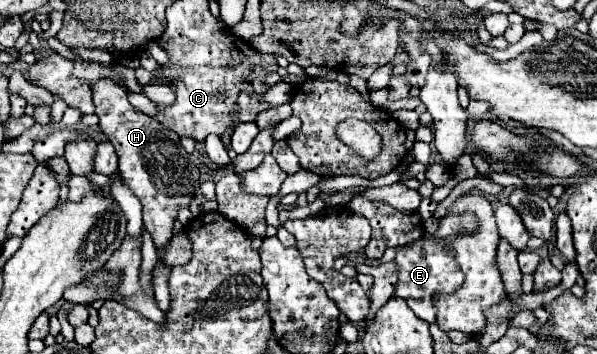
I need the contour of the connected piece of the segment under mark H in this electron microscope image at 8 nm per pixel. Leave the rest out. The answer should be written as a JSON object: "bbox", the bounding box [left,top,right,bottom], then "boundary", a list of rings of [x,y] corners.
{"bbox":[92,80,200,250],"boundary":[[[100,80],[92,88],[94,106],[100,118],[100,132],[112,142],[120,158],[118,172],[126,186],[142,202],[144,228],[150,232],[156,250],[170,244],[174,236],[174,222],[180,208],[188,208],[200,188],[200,172],[180,144],[180,136],[158,124],[154,118],[138,112],[126,98],[126,90],[112,80]]]}

